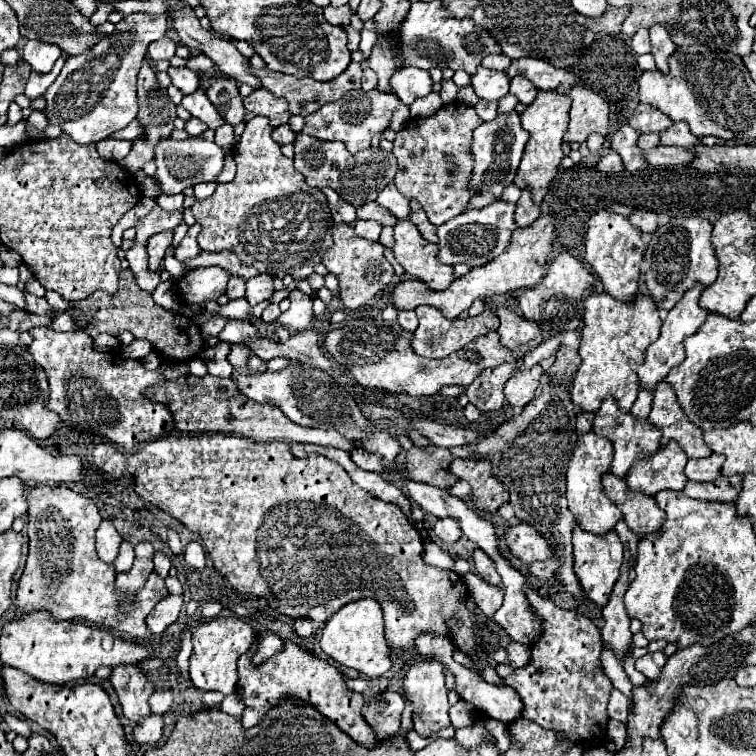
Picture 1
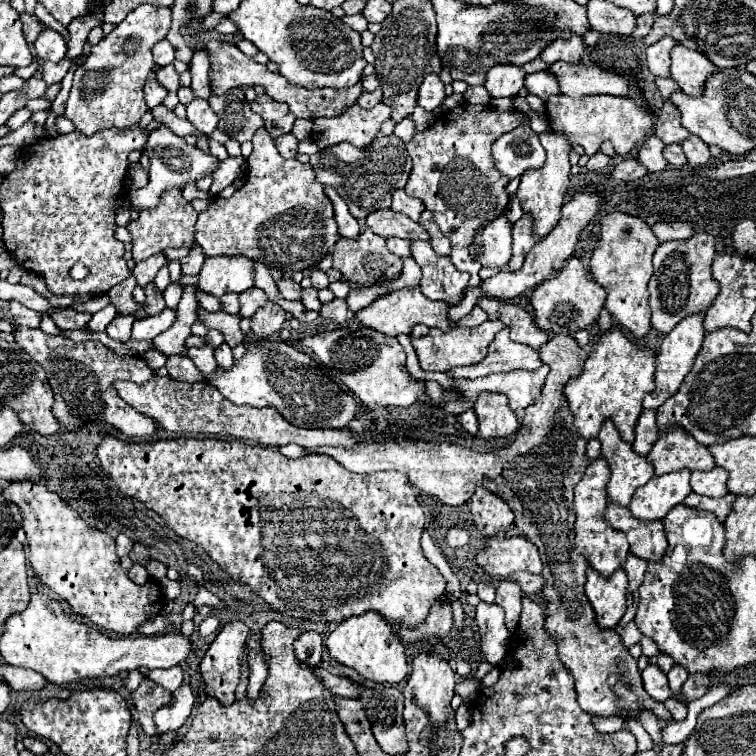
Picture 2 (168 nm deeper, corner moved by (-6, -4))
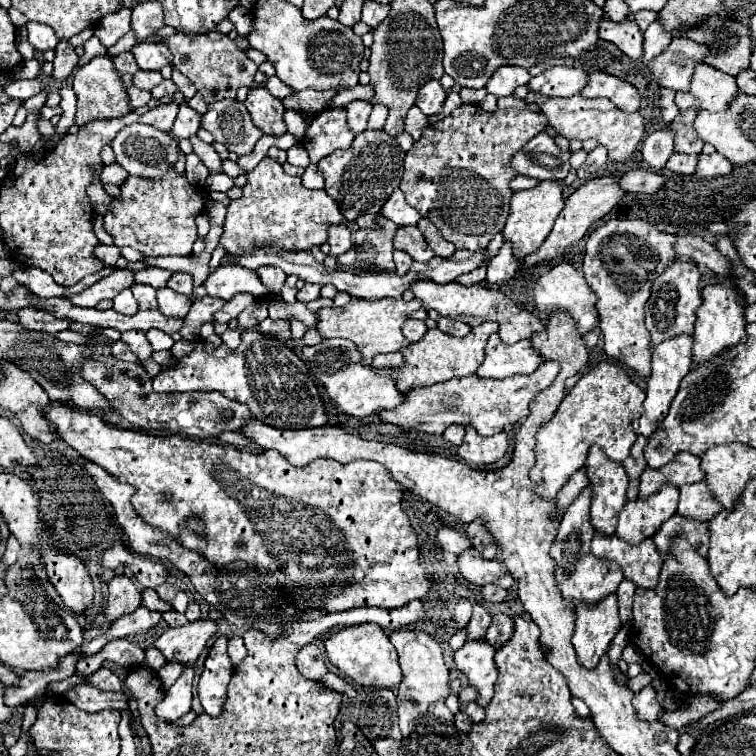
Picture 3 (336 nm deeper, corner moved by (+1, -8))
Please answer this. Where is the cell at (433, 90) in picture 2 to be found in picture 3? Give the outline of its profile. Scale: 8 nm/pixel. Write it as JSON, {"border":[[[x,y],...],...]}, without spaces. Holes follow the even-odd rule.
{"border":[[[429,80],[429,82],[419,90],[417,106],[421,108],[421,112],[423,112],[425,116],[439,114],[441,108],[443,108],[445,96],[447,96],[447,94],[445,94],[441,82],[439,82],[439,80]]]}

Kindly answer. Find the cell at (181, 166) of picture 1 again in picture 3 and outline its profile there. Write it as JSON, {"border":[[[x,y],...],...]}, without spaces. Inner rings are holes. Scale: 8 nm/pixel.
{"border":[[[131,124],[121,128],[117,136],[111,140],[111,148],[119,166],[123,166],[129,174],[143,176],[143,178],[163,176],[169,170],[169,166],[177,162],[177,156],[179,156],[177,140],[171,138],[167,132],[161,132],[147,124]]]}

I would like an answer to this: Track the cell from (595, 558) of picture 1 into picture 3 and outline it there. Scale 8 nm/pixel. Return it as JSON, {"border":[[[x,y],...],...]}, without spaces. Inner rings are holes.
{"border":[[[611,594],[597,606],[589,608],[581,604],[575,612],[575,632],[573,646],[577,650],[577,660],[585,668],[595,668],[601,656],[607,654],[611,640],[619,632],[619,612],[617,596]]]}

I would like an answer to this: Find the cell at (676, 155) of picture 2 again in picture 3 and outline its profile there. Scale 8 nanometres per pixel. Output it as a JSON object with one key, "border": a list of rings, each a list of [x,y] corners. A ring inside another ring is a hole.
{"border":[[[673,154],[667,160],[667,168],[677,174],[693,174],[695,166],[697,166],[697,156],[689,156],[689,154]]]}

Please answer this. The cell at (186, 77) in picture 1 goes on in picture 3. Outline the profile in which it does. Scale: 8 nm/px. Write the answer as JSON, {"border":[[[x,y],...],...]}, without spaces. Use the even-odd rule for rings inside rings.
{"border":[[[137,70],[137,72],[133,74],[133,86],[135,86],[135,88],[141,88],[141,90],[151,90],[151,88],[155,88],[161,80],[163,80],[161,72]]]}

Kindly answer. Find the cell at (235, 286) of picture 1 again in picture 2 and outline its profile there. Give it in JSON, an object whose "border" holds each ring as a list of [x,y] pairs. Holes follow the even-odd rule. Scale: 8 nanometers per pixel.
{"border":[[[224,294],[222,298],[220,298],[220,302],[222,302],[222,310],[224,312],[228,312],[228,314],[238,314],[240,312],[240,304],[238,304],[238,296],[240,294]]]}

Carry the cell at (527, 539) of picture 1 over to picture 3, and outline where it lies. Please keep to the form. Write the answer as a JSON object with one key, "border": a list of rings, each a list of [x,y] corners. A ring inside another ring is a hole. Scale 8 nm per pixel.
{"border":[[[475,548],[461,552],[457,558],[457,564],[459,564],[459,574],[475,586],[497,584],[497,586],[509,590],[515,582],[509,574],[501,572],[499,560],[483,560]]]}

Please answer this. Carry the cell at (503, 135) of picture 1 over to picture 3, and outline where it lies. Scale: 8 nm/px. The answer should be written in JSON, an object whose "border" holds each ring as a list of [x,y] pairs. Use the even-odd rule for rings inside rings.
{"border":[[[541,132],[513,156],[511,164],[523,176],[561,182],[571,170],[569,158],[571,150],[561,150],[547,132]]]}

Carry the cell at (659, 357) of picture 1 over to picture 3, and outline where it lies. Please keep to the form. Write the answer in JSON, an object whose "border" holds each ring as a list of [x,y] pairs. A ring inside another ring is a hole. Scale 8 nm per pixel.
{"border":[[[677,336],[677,338],[671,338],[671,340],[665,340],[661,346],[653,348],[653,362],[651,362],[651,378],[647,382],[647,398],[645,398],[645,414],[639,418],[639,422],[635,424],[635,434],[641,434],[641,436],[651,436],[659,422],[667,416],[667,410],[671,406],[671,400],[675,398],[677,390],[679,390],[679,382],[687,376],[687,372],[691,370],[693,362],[691,362],[691,336]]]}

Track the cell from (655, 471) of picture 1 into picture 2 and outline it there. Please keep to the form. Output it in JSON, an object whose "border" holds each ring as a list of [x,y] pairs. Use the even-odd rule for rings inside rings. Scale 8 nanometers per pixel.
{"border":[[[688,470],[654,476],[648,484],[640,486],[634,492],[630,512],[640,520],[660,520],[668,514],[672,506],[680,504],[690,492],[692,488]]]}

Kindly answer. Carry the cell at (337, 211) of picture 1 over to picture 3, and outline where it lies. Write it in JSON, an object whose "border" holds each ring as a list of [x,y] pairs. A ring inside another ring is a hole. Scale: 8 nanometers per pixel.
{"border":[[[331,226],[329,228],[329,240],[331,244],[331,256],[339,256],[343,252],[347,252],[351,246],[353,246],[353,240],[351,240],[351,230],[347,226]]]}

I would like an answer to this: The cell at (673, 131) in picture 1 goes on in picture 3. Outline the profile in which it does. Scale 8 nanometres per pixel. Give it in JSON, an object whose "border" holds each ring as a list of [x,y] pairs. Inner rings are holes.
{"border":[[[699,154],[699,164],[697,164],[697,178],[715,178],[715,176],[725,176],[733,172],[733,164],[729,160],[725,160],[725,156],[721,154]]]}

